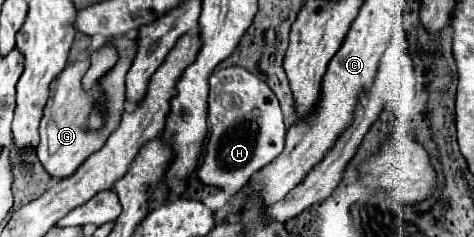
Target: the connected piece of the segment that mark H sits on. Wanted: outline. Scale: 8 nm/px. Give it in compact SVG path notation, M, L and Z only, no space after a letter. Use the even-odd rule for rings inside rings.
M230 66L212 72L210 80L210 94L208 94L208 124L210 124L210 134L206 140L206 152L204 160L198 168L198 178L204 184L218 186L222 190L228 190L236 194L254 172L270 164L282 150L284 150L284 136L286 136L286 126L282 120L282 112L278 106L278 100L274 92L268 88L266 82L258 80L254 74L246 72L240 66Z

